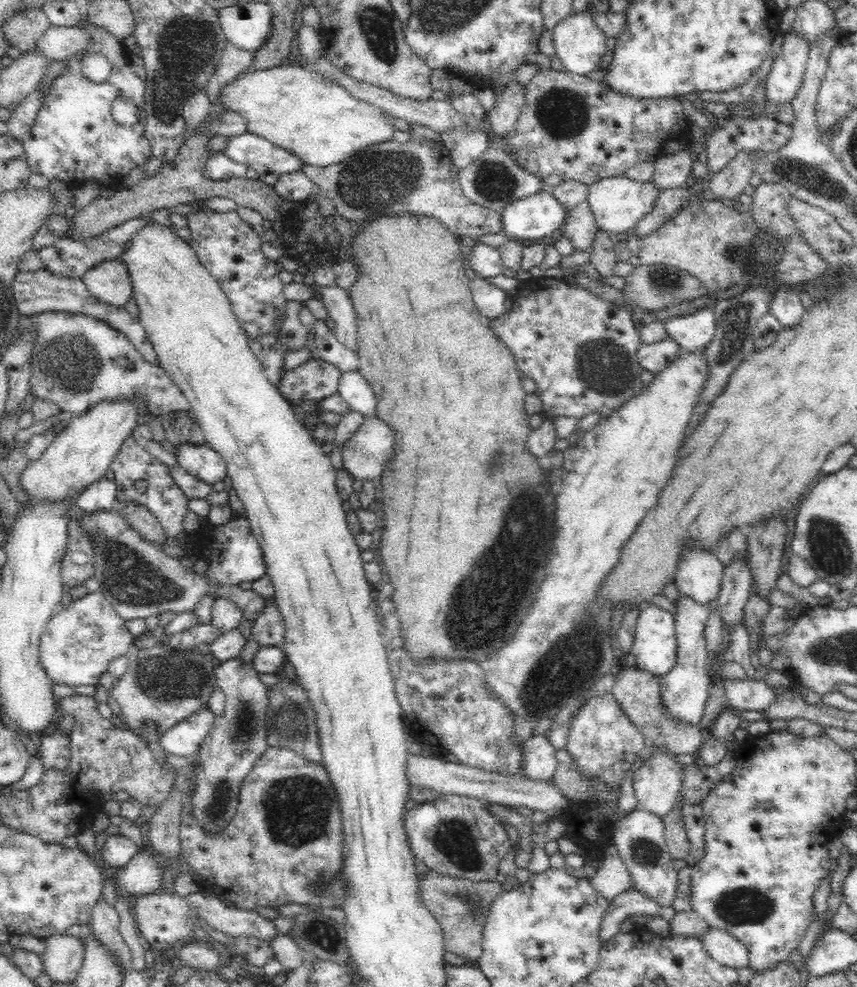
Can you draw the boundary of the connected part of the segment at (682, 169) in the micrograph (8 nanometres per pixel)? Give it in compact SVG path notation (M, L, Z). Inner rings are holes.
M682 152L657 160L653 164L651 181L658 194L668 188L684 187L688 176L691 175L693 163L694 159L690 153Z

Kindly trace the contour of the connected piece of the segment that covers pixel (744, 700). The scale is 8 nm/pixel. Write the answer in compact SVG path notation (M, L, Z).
M726 679L725 693L730 707L740 711L765 710L774 702L774 691L763 679Z

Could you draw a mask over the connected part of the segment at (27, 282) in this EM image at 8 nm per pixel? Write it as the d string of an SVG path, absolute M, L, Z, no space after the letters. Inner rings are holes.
M42 268L37 271L18 271L14 280L12 280L13 297L16 300L17 308L22 316L28 316L46 311L50 312L68 312L80 313L86 316L98 318L110 325L112 329L121 331L126 335L130 343L136 348L136 351L148 363L159 365L157 353L150 343L149 336L146 335L144 326L138 318L130 315L124 306L112 306L107 302L94 298L86 288L84 281L78 278L58 277L48 270Z

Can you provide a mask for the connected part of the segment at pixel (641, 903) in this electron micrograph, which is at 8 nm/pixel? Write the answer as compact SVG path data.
M635 889L616 896L614 900L609 901L601 924L600 939L602 939L602 943L610 941L611 937L620 931L618 925L625 918L634 918L636 915L642 914L649 914L653 917L662 907L659 902Z

